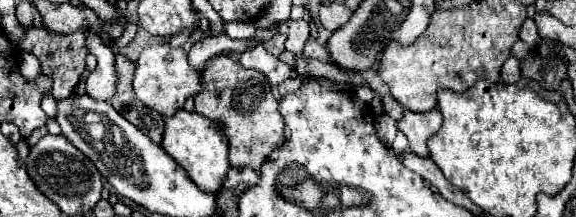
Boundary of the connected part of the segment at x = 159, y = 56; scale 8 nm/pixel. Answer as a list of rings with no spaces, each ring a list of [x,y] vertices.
[[[151,45],[145,47],[135,69],[133,79],[135,95],[151,109],[159,111],[163,117],[171,117],[177,109],[183,107],[185,99],[197,95],[201,91],[201,71],[191,67],[187,61],[187,53],[183,47],[171,47],[171,45]]]

